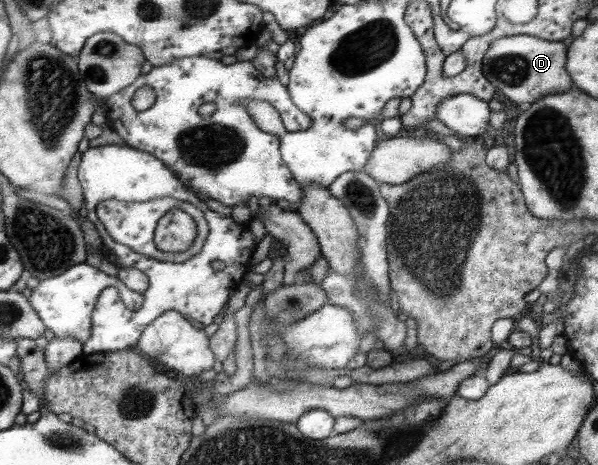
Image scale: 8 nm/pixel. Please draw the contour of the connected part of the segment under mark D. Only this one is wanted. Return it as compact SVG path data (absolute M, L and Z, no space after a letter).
M529 35L499 37L489 43L483 59L483 74L503 97L521 107L535 104L543 96L571 90L573 83L565 71L566 51L561 42L543 40Z

